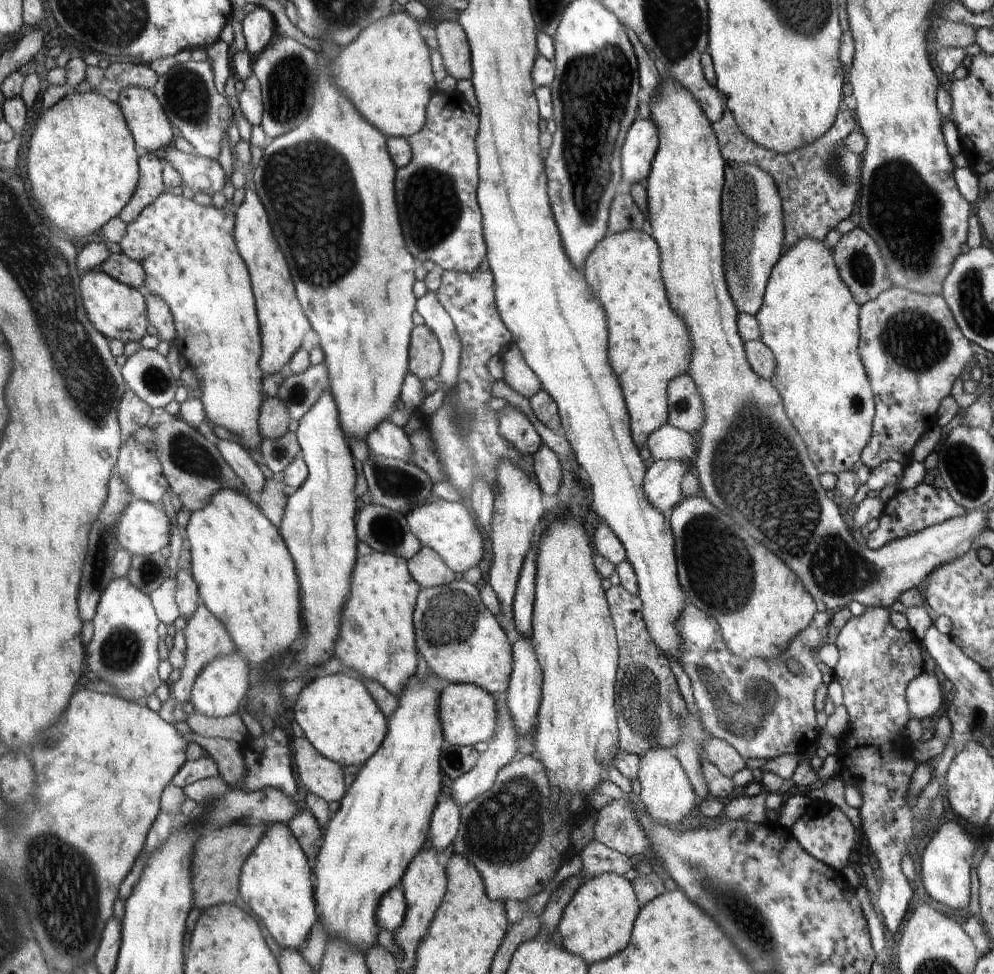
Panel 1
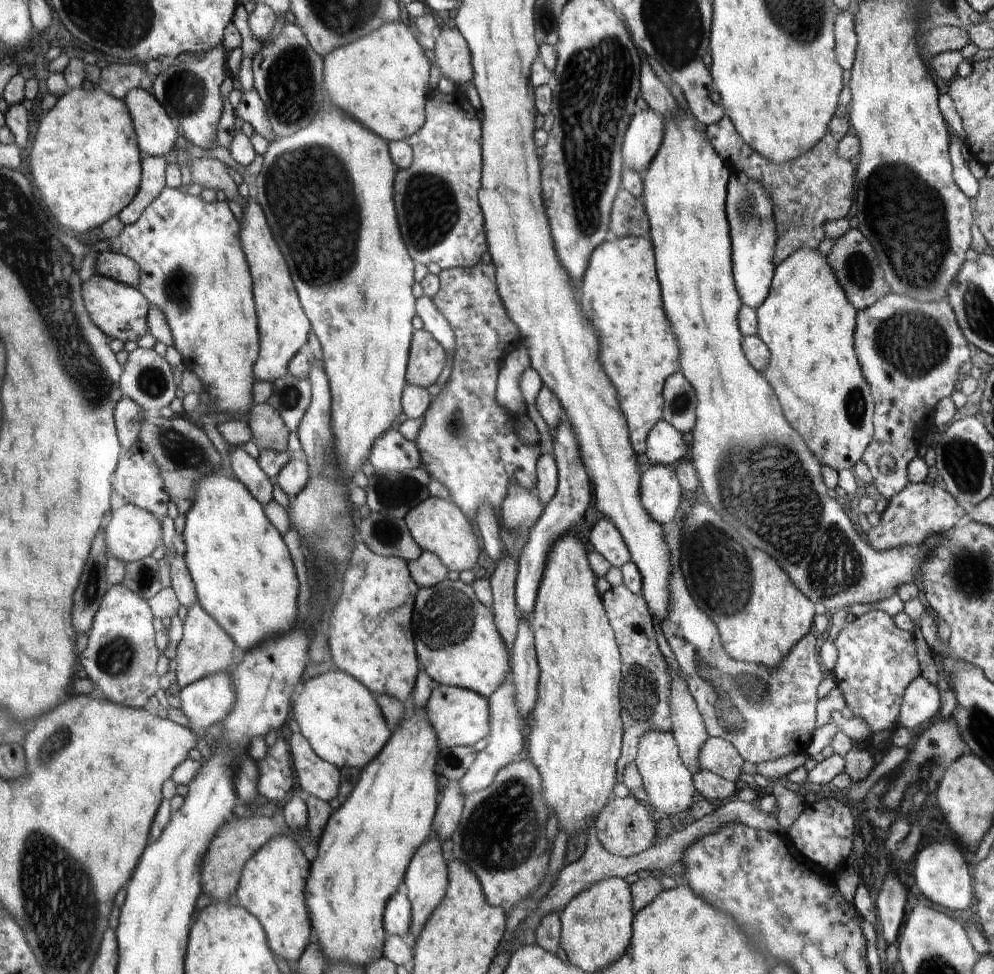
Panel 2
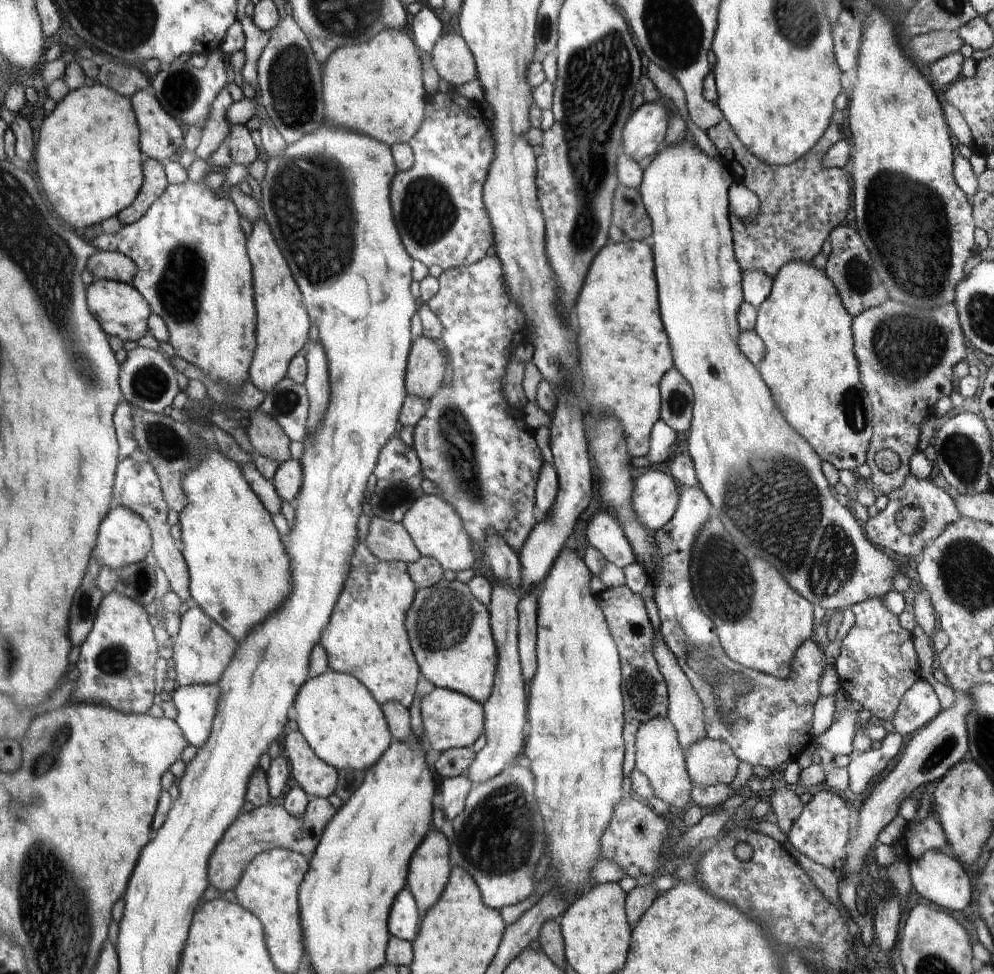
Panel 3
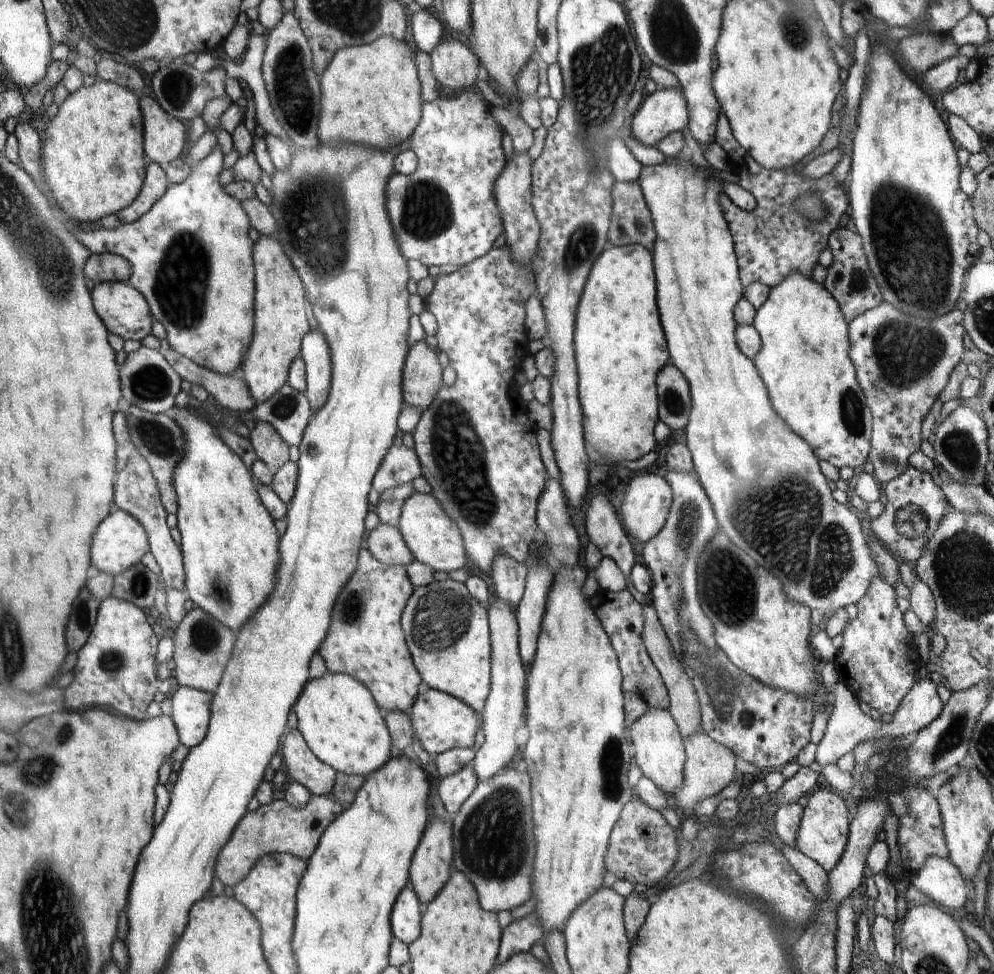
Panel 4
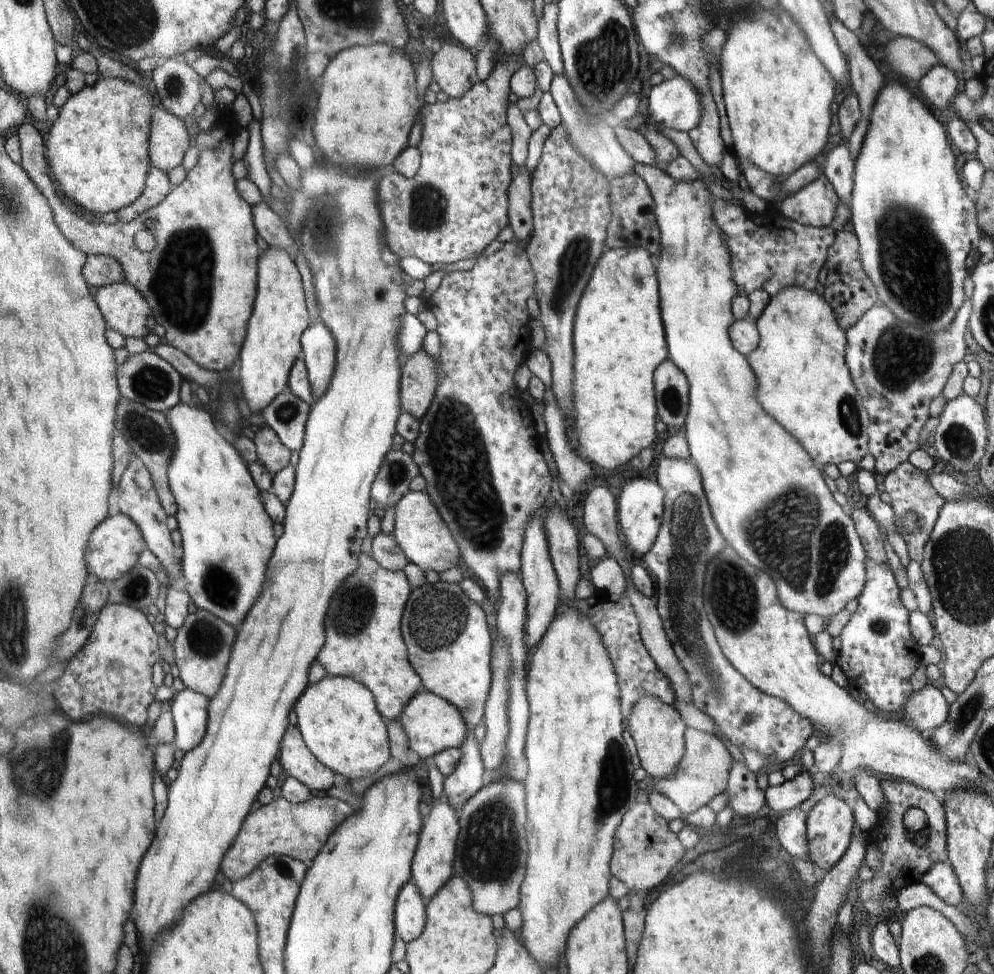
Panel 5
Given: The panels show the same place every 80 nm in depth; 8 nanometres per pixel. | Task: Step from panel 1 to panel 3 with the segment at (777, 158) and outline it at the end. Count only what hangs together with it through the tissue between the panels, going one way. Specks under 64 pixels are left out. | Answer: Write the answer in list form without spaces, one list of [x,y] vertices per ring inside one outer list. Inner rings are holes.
[[[725,118],[706,134],[714,144],[718,157],[732,171],[735,182],[742,183],[760,199],[760,213],[752,220],[754,225],[747,226],[735,213],[730,212],[733,239],[736,244],[737,260],[742,269],[758,267],[772,280],[791,260],[810,261],[820,252],[830,230],[846,218],[850,208],[850,175],[844,167],[825,167],[822,157],[827,150],[842,138],[836,123],[830,123],[824,138],[812,148],[808,155],[802,156],[792,164],[771,165],[760,160],[746,148],[733,131],[733,125]]]

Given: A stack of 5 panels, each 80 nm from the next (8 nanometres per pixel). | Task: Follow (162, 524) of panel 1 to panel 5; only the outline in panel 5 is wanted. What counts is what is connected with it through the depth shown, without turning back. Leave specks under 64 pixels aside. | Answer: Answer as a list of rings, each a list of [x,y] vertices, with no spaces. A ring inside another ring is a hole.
[[[120,512],[106,519],[94,530],[94,536],[90,536],[90,552],[86,552],[86,556],[90,556],[89,571],[92,580],[100,579],[112,583],[120,579],[138,565],[138,557],[147,547],[138,524],[130,520],[129,516]]]

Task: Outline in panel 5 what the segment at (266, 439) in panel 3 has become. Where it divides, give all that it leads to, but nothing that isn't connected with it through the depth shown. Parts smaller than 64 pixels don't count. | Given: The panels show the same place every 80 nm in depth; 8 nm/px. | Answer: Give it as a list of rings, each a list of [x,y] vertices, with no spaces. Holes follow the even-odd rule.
[[[268,425],[255,430],[253,441],[256,446],[257,460],[274,476],[282,468],[288,467],[291,450],[282,444],[280,437]]]

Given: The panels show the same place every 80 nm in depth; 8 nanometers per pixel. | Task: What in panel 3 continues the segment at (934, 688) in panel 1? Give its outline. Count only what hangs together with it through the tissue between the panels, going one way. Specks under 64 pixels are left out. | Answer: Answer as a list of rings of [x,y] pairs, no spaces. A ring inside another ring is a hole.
[[[926,679],[917,680],[905,692],[901,706],[892,720],[898,734],[912,734],[926,726],[939,712],[940,703],[932,685]]]

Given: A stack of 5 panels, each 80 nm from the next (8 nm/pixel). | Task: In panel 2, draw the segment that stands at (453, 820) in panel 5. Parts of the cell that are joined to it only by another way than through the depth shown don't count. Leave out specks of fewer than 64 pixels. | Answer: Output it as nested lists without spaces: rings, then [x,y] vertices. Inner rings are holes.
[[[434,836],[426,844],[422,844],[422,852],[414,856],[414,864],[410,864],[410,876],[406,876],[404,883],[413,908],[412,931],[408,934],[408,940],[414,942],[424,931],[425,924],[429,922],[429,916],[444,902],[445,895],[448,893],[449,868],[446,868],[446,862],[442,858],[440,837]]]

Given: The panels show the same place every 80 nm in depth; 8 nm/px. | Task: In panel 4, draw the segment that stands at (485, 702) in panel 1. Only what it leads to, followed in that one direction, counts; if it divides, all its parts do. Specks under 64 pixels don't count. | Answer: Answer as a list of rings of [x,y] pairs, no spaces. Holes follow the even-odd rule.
[[[436,689],[422,690],[409,714],[413,731],[429,754],[439,755],[456,747],[471,748],[482,724],[479,712],[466,704],[466,701]]]

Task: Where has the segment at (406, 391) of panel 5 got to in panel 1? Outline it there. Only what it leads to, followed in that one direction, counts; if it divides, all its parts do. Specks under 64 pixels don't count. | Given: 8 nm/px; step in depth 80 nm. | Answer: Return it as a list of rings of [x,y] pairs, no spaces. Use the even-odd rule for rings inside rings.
[[[425,324],[414,325],[413,338],[410,339],[410,373],[415,374],[421,382],[426,378],[437,378],[441,364],[444,362],[444,350],[435,332]]]

